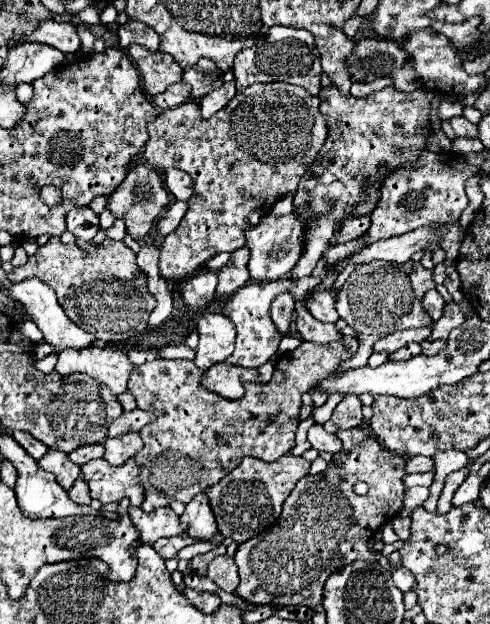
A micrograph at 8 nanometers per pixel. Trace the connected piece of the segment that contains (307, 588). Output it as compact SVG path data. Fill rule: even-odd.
M348 429L338 431L338 439L342 441L342 451L334 455L334 459L328 463L324 473L308 475L288 495L284 501L282 513L278 521L262 535L238 545L234 561L238 565L240 573L240 585L236 587L236 595L244 597L250 603L256 605L322 605L322 591L326 579L338 571L350 565L356 559L376 563L376 553L368 549L368 541L374 533L380 531L388 521L392 521L398 511L402 509L404 499L404 463L408 457L396 457L396 453L388 453L388 449L382 449L382 445L364 433L362 429ZM364 481L368 483L370 491L366 497L360 497L354 493L354 483Z

